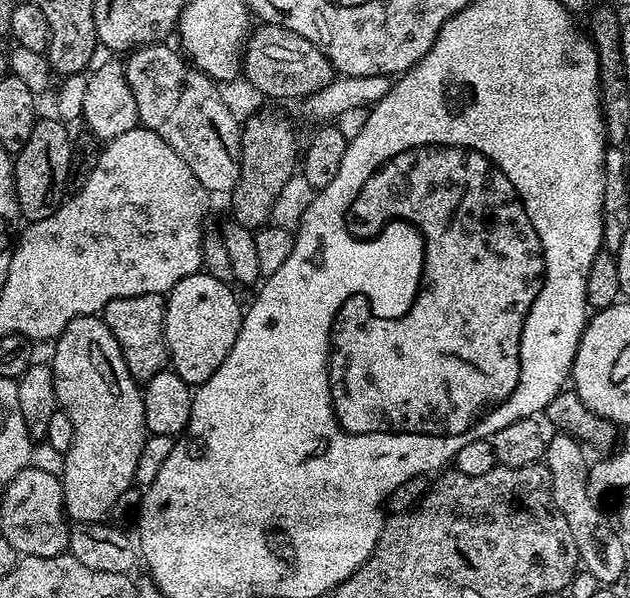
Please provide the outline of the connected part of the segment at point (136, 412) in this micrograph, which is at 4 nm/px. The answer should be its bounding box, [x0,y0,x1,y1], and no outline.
[53,315,147,523]

